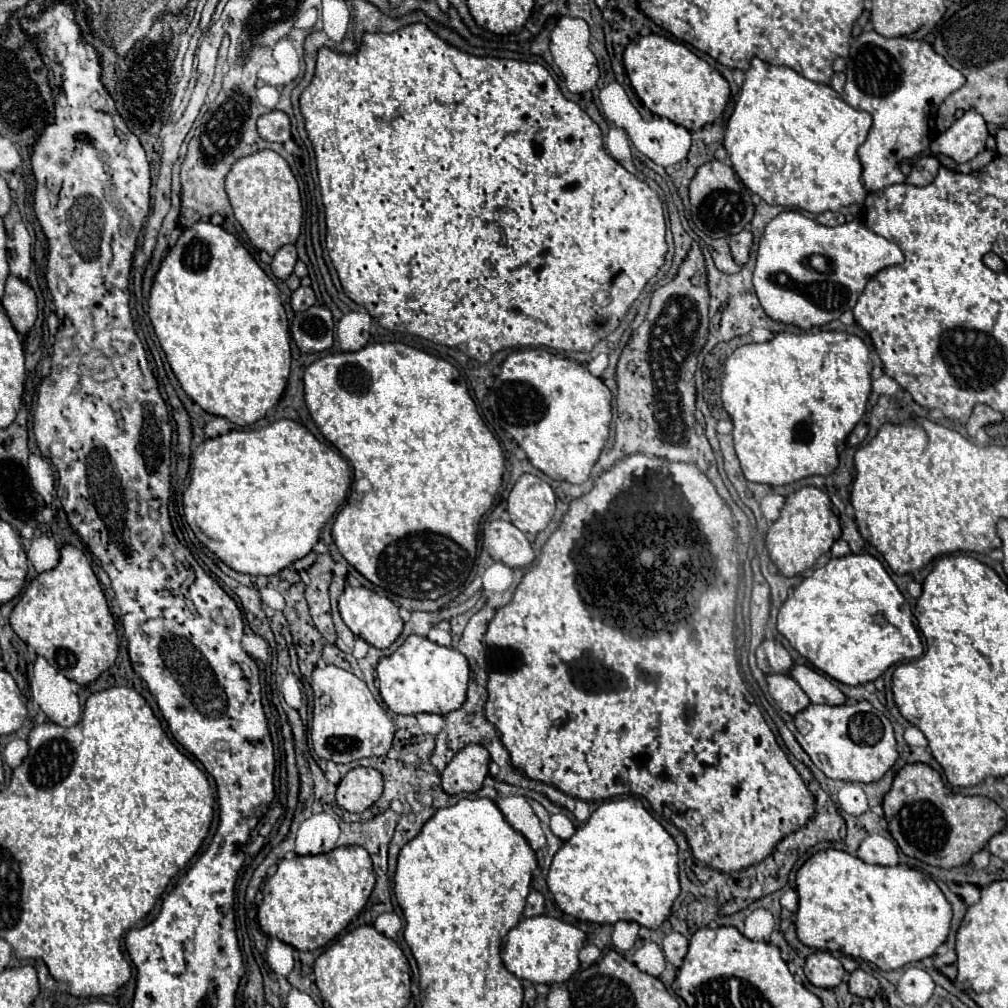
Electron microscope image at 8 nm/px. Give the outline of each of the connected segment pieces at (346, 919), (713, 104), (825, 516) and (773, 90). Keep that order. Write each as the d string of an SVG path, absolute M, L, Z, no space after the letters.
M341 846L327 854L283 860L263 888L259 926L265 934L297 950L317 950L349 926L367 904L373 886L371 858L361 846Z
M649 34L631 42L623 52L623 64L643 106L651 114L669 118L673 124L691 132L719 118L729 100L731 90L727 80L705 60L697 58L687 46L665 36Z
M803 486L785 500L779 520L775 520L767 532L769 558L785 576L797 576L803 570L815 566L821 554L829 552L835 540L841 536L838 517L831 510L831 500L825 492L813 486Z
M753 58L751 60L751 68L745 72L745 80L743 80L743 86L739 90L739 98L737 98L737 104L733 108L733 114L729 118L729 124L727 124L727 130L725 130L725 150L729 154L729 160L733 164L733 170L735 174L739 176L739 180L755 194L759 194L767 204L781 204L781 206L797 206L801 210L807 210L807 212L813 212L813 214L823 214L827 210L841 210L845 206L851 206L851 204L863 204L865 196L867 196L867 190L861 182L861 164L857 160L857 148L867 140L867 132L871 128L871 116L867 112L861 112L861 110L855 110L851 108L845 100L841 100L841 96L827 84L819 84L819 82L811 82L803 76L799 76L795 70L787 68L787 66L773 66L773 64L767 64L759 58Z

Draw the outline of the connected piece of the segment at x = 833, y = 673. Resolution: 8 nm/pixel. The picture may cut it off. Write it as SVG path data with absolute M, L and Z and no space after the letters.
M847 554L841 558L831 558L823 568L817 568L797 588L793 588L791 596L779 608L777 630L815 668L849 686L873 682L889 666L919 658L923 654L923 644L913 626L909 604L905 604L903 594L899 592L883 564L871 554Z

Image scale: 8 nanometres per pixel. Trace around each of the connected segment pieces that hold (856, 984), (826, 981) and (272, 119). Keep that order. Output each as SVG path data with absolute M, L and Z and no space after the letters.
M855 970L849 978L849 992L859 996L859 998L875 998L879 990L879 982L875 976L863 972L863 970Z
M815 952L807 958L803 968L807 980L819 988L835 988L843 982L843 966L841 962L829 952Z
M273 110L257 120L259 136L269 142L287 142L291 138L291 120L285 112Z

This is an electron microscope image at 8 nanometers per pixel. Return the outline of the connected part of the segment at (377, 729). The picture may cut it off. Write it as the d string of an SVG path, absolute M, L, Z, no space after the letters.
M325 666L313 670L313 724L311 724L311 742L317 756L333 760L335 764L353 762L365 756L385 756L391 748L395 722L391 714L379 706L371 690L355 674L337 668Z

